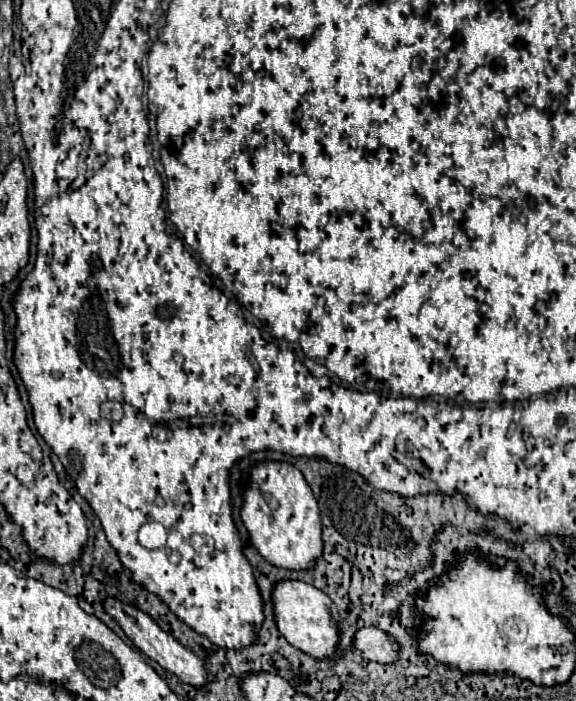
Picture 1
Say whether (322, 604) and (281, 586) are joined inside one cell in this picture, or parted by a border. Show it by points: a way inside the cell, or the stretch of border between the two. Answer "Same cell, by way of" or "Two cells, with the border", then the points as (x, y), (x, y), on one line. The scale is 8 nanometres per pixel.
Same cell, by way of (299, 606)

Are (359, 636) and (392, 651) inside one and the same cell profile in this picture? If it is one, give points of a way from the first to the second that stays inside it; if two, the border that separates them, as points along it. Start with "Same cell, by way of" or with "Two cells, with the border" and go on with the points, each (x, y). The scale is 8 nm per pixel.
Same cell, by way of (376, 650)

